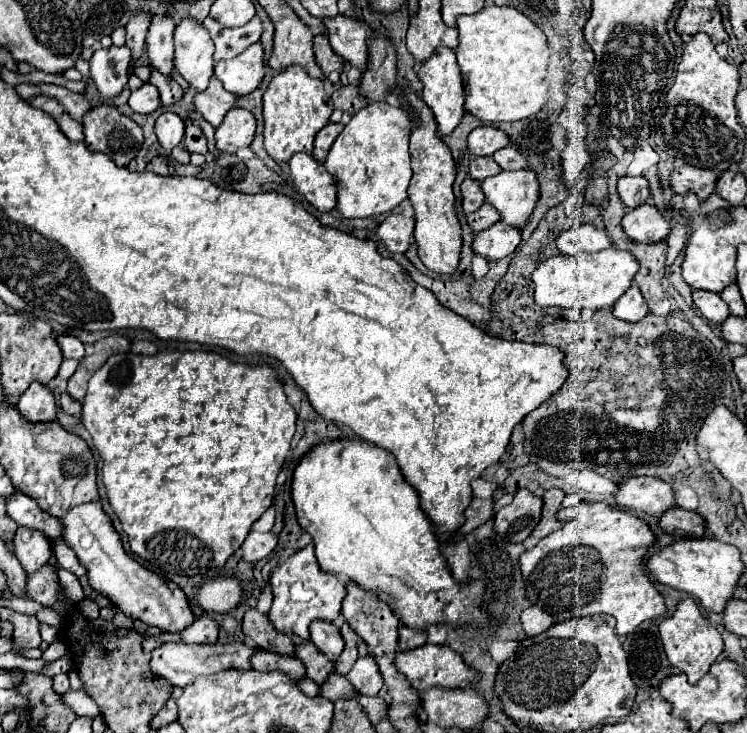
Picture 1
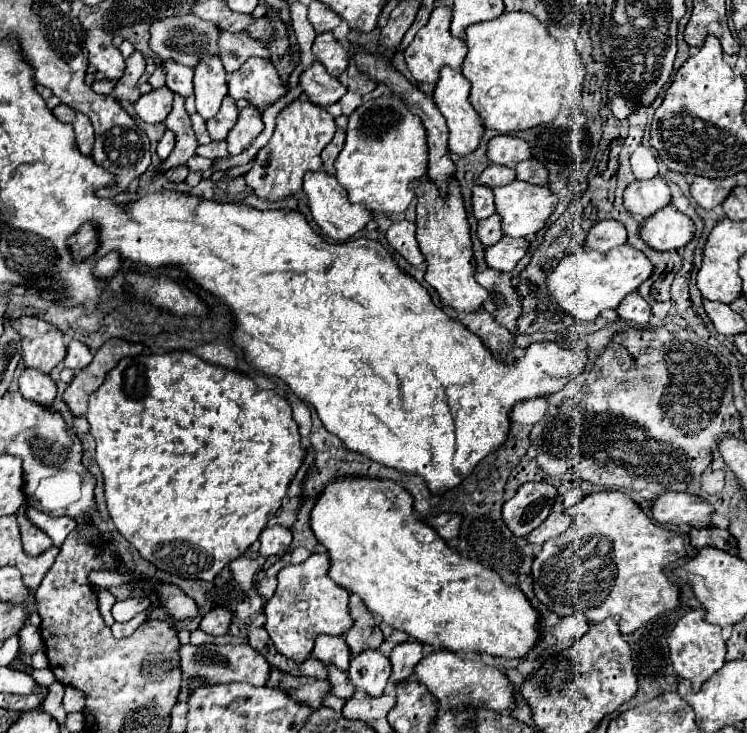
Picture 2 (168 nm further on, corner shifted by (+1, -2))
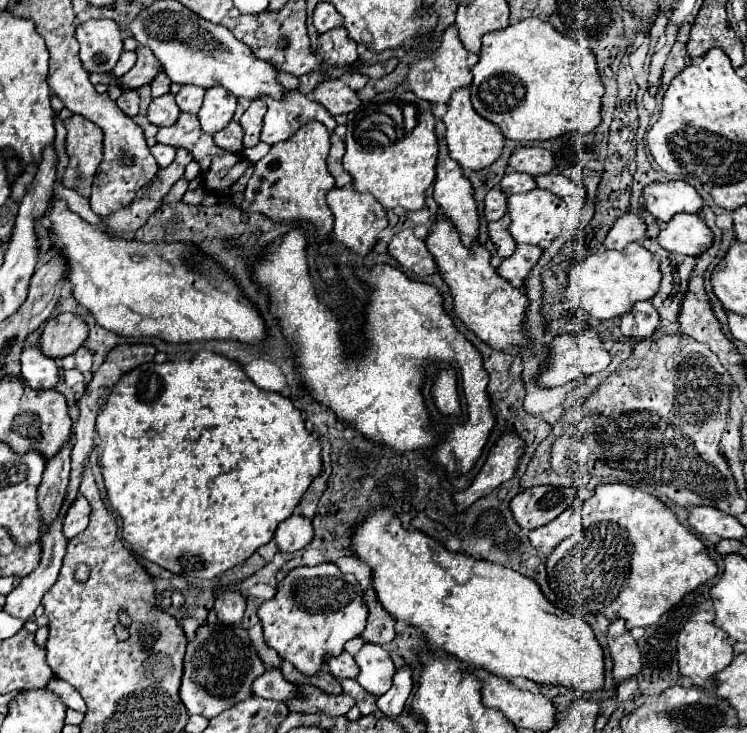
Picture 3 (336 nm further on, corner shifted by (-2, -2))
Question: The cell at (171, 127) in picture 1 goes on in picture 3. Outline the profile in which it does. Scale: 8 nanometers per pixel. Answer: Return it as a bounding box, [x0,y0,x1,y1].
[151,144,175,168]

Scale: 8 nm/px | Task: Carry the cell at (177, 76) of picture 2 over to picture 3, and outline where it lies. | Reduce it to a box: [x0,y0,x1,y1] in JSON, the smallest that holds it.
[177,84,205,114]

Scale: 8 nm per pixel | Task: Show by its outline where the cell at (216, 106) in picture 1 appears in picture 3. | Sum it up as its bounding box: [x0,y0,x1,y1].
[213,122,243,154]

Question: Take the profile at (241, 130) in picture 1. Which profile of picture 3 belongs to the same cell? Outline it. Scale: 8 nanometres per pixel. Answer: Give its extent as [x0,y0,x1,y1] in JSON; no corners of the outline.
[241,100,267,146]

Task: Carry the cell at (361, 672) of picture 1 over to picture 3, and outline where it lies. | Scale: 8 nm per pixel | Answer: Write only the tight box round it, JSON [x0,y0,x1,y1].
[355,644,395,696]

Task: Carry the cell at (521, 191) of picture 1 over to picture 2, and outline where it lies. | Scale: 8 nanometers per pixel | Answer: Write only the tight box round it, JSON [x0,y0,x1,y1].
[494,180,558,238]

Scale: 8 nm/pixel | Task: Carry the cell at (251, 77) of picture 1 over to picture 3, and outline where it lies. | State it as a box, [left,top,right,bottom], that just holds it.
[261,90,337,146]

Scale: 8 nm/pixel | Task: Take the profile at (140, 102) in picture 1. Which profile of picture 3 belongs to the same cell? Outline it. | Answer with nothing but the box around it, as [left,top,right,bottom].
[149,94,179,126]

